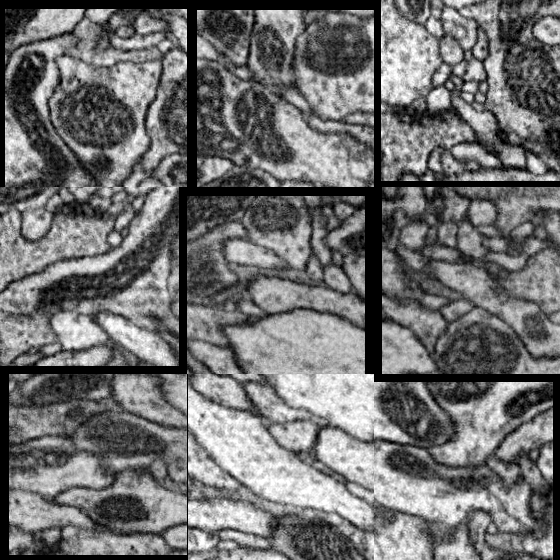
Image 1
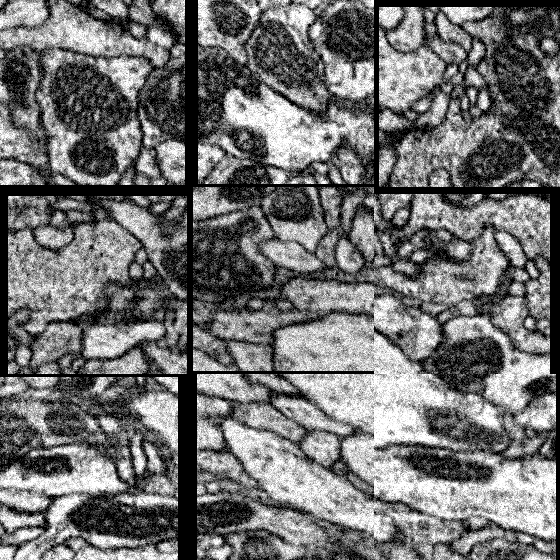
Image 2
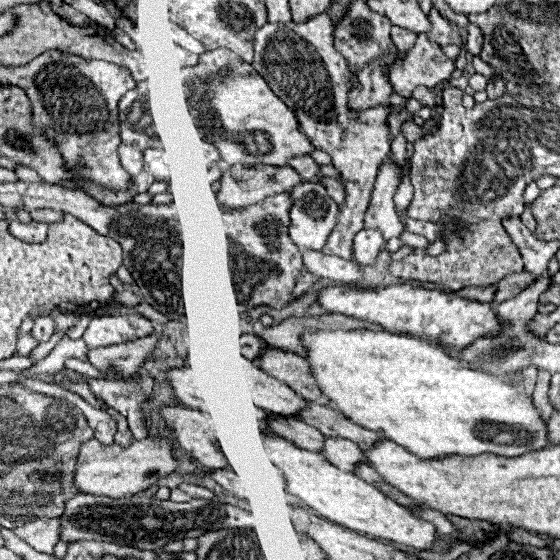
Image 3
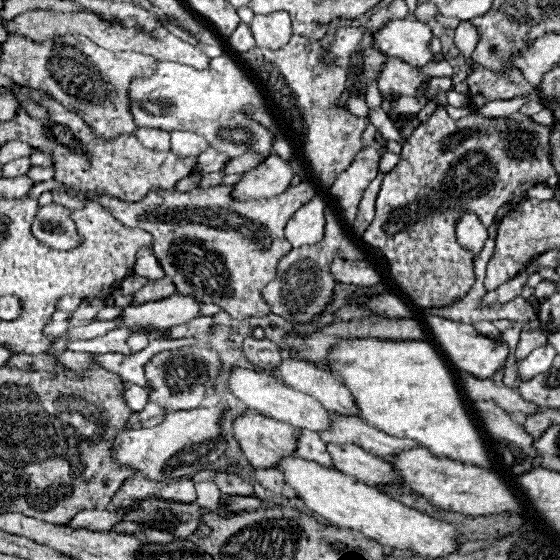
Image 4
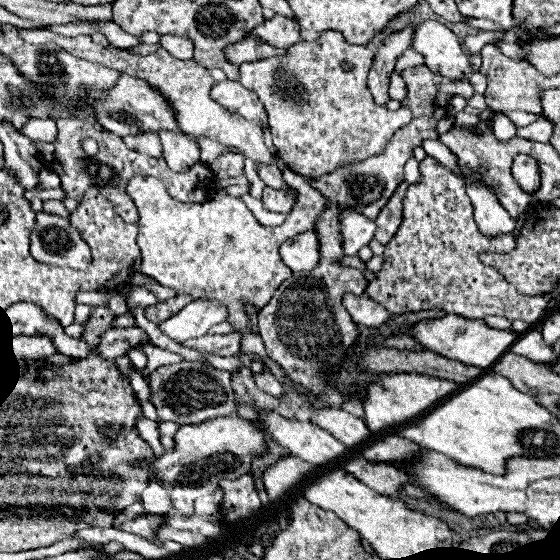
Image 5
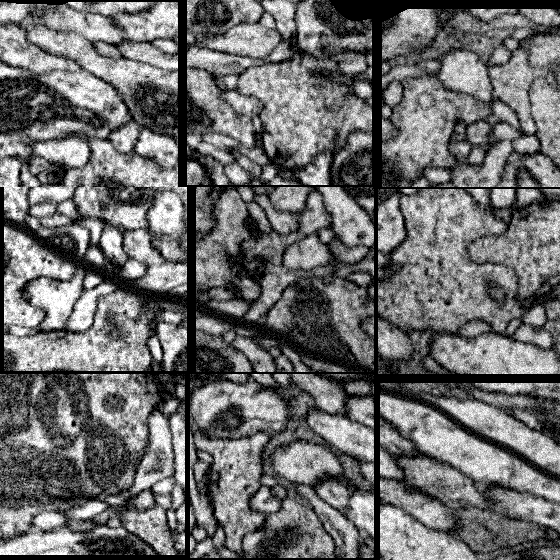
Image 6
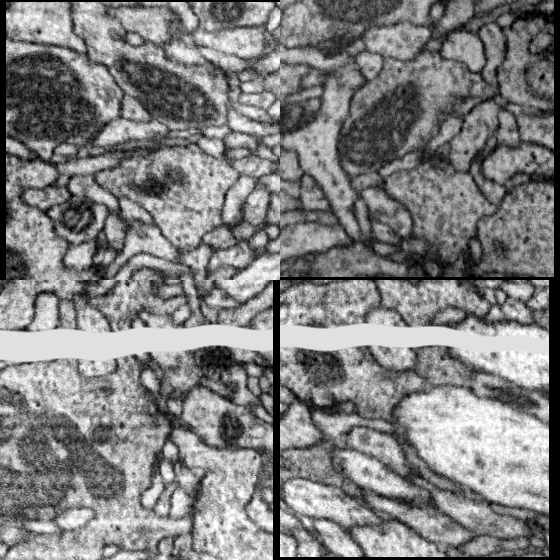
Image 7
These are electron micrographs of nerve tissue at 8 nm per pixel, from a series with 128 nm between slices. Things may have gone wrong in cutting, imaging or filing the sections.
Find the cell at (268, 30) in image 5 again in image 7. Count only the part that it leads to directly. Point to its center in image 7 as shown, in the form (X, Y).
(247, 43)

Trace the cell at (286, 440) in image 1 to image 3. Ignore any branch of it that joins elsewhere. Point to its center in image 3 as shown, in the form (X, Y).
(341, 453)

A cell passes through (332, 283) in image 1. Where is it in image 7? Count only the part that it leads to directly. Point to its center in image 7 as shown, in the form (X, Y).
(316, 144)

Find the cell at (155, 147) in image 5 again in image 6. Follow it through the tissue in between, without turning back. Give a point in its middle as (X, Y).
(125, 140)

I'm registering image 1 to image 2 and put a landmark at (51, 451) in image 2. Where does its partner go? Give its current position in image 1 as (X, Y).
(68, 443)

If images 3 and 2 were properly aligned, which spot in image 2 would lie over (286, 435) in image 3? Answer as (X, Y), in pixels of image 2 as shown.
(280, 439)

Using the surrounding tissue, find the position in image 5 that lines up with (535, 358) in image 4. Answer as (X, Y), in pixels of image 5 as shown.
(545, 337)

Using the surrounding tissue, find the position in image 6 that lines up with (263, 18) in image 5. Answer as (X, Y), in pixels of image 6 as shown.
(257, 17)

